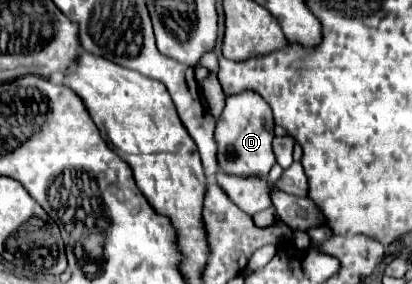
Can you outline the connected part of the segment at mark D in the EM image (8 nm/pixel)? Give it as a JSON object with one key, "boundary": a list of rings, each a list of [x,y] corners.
{"boundary":[[[240,92],[238,96],[230,96],[216,124],[216,144],[218,144],[218,166],[224,174],[240,176],[240,178],[266,178],[272,166],[276,164],[276,156],[272,152],[274,140],[274,118],[270,106],[256,92]]]}

